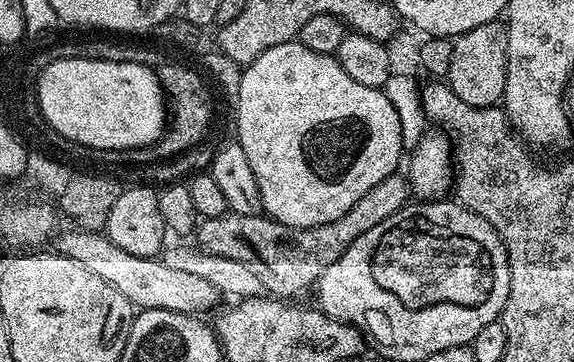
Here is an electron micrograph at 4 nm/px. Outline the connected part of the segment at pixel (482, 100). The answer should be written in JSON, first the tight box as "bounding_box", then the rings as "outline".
{"bounding_box":[446,19,508,109],"outline":[[[497,19],[461,33],[452,41],[446,84],[452,88],[454,95],[458,95],[458,99],[462,99],[462,103],[472,109],[491,109],[503,102],[507,70],[508,26],[503,20]]]}

